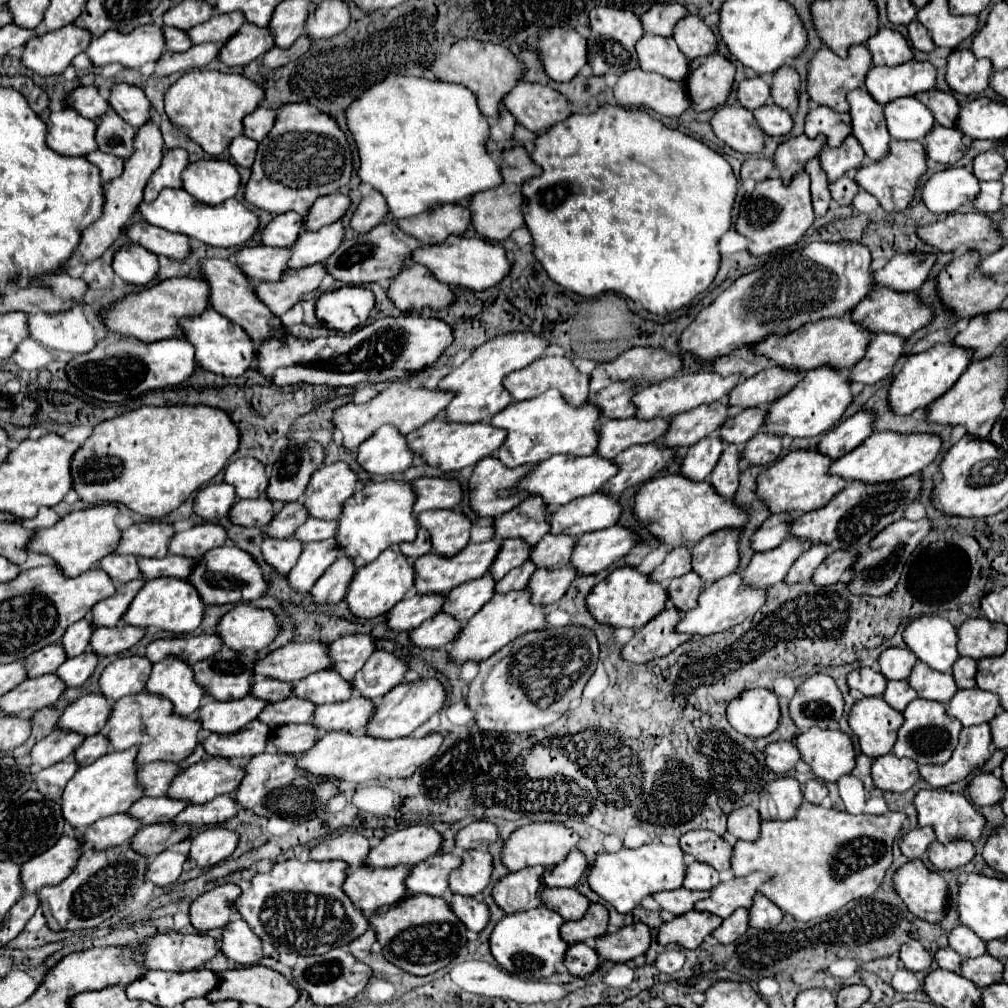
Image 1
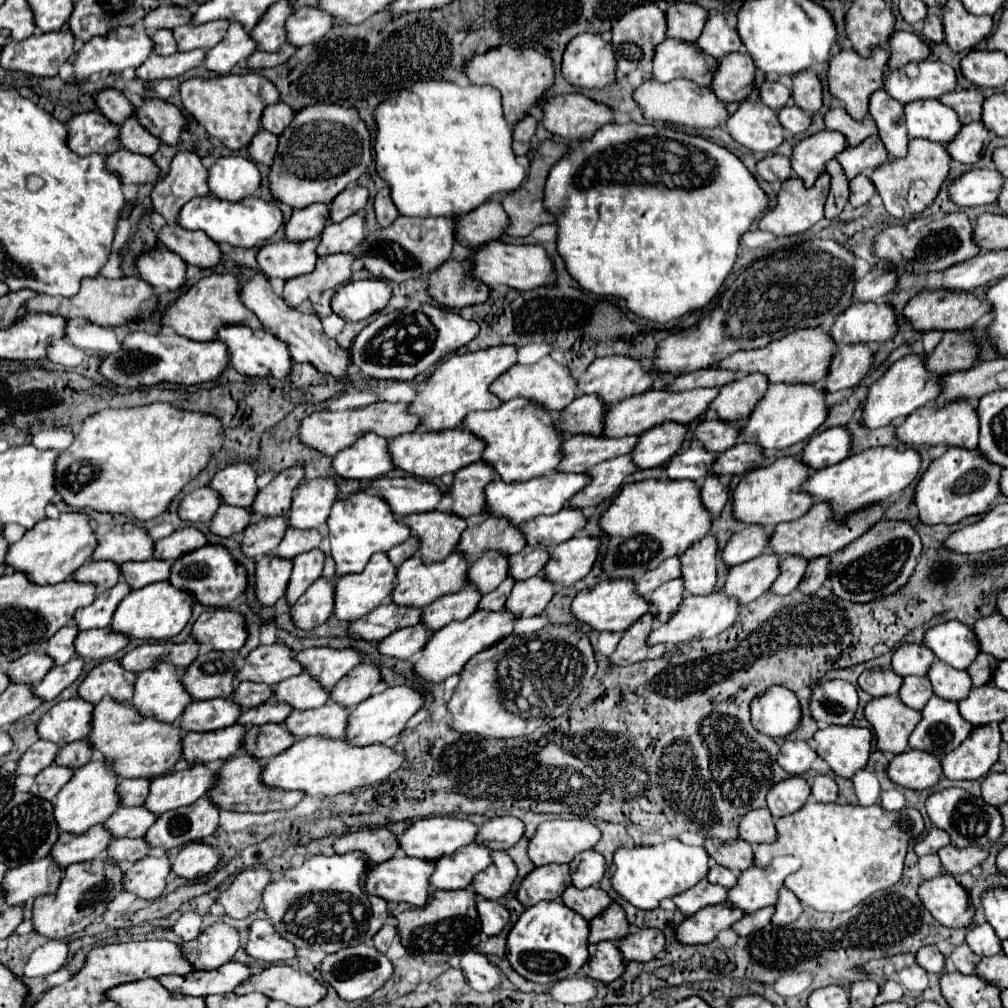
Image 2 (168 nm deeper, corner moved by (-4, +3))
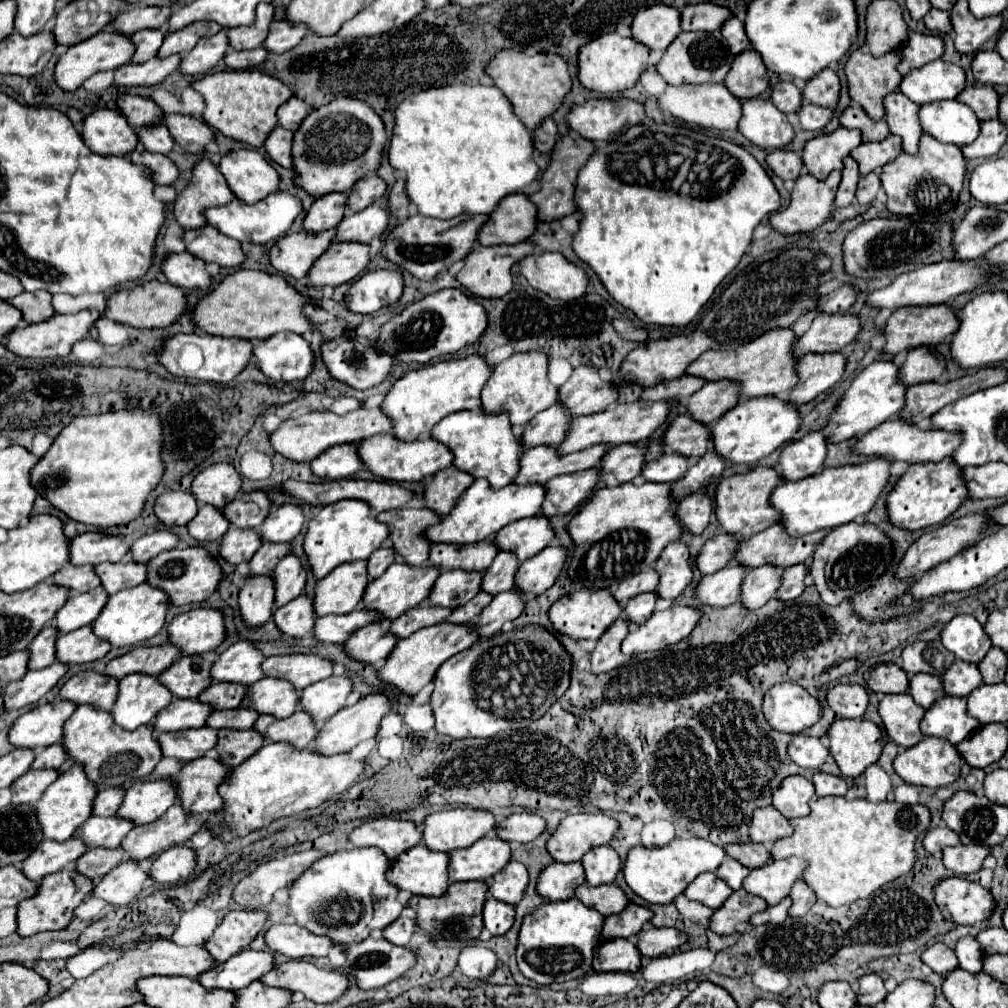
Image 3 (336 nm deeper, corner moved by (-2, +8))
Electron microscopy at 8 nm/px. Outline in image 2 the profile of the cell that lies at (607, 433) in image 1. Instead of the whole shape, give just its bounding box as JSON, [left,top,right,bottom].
[559,435,639,473]

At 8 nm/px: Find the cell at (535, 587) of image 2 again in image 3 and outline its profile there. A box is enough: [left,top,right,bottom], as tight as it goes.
[473,590,525,638]

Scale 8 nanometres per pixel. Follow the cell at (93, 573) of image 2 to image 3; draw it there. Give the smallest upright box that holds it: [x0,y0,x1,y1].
[53,564,101,592]

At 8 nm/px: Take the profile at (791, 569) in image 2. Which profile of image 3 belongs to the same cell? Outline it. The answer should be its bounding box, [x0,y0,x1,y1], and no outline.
[741,564,783,608]

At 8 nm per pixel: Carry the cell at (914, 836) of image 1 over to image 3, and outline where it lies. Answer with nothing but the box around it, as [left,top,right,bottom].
[923,826,959,852]

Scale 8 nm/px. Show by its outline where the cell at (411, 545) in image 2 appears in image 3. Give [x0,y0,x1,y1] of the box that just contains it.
[369,546,395,578]

